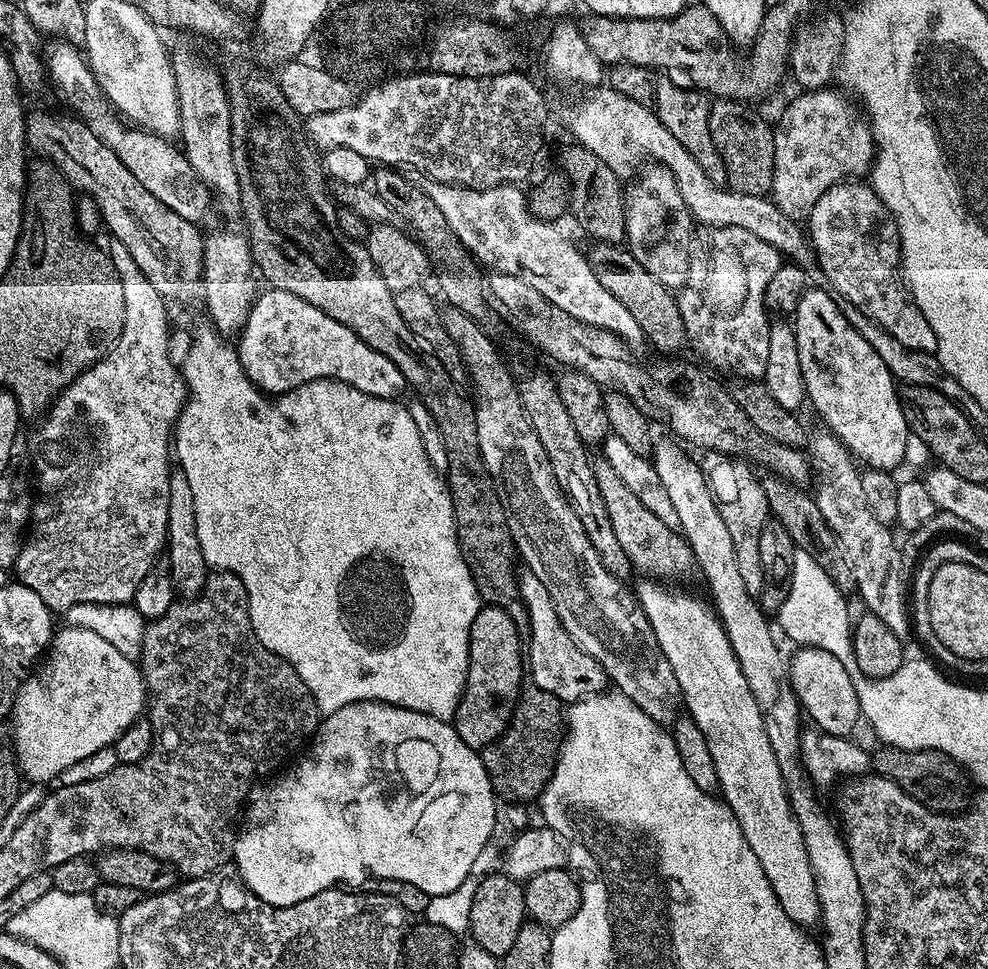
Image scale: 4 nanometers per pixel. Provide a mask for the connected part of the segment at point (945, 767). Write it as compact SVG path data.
M887 746L877 749L877 752L871 753L871 767L887 780L894 781L907 796L913 796L925 808L931 808L933 812L955 814L969 803L969 773L944 752L907 752L901 748Z

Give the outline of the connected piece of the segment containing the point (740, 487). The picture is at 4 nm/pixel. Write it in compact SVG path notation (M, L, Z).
M705 451L704 460L699 466L704 472L704 481L716 504L718 514L722 514L722 522L726 522L726 530L730 530L730 538L734 541L734 558L738 561L738 574L751 596L759 597L764 591L764 575L762 574L762 557L760 557L758 541L764 527L770 523L770 513L766 494L762 490L757 473L747 468L743 459L728 456L726 453Z

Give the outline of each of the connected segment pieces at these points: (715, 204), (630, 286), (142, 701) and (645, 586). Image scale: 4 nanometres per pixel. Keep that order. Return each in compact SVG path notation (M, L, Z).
M688 152L688 168L674 168L670 171L675 184L678 186L684 205L692 213L693 219L700 225L706 224L709 228L725 228L739 226L749 230L756 238L762 239L781 257L792 262L804 262L810 256L810 236L804 232L797 221L791 220L786 214L778 210L769 197L760 195L738 194L729 189L720 187L709 180L709 176L702 170L702 166L691 157Z
M599 242L591 245L592 252L587 253L589 263L601 284L610 290L634 316L635 321L642 328L649 345L660 354L676 354L679 348L687 345L688 331L682 322L679 312L677 297L654 274L647 272L643 266L632 257L627 247L615 244L602 244Z
M69 626L62 627L60 632L57 631L52 637L52 643L48 645L42 659L39 661L38 667L25 680L24 685L20 688L16 695L15 702L12 703L12 711L10 713L10 735L12 738L12 746L16 753L16 763L23 775L28 776L32 782L47 782L46 780L55 781L62 774L62 770L66 770L66 766L74 766L74 762L78 762L82 758L87 758L90 754L94 754L94 750L102 750L109 746L115 745L116 739L120 737L127 728L134 723L135 720L141 719L145 715L146 705L148 703L148 689L144 687L144 675L140 672L139 663L126 655L122 654L117 647L112 646L110 642L106 642L101 635L97 635L91 630L82 628L74 628Z
M651 578L638 580L634 584L636 601L658 638L662 654L666 654L666 662L670 662L670 670L674 670L674 678L678 678L686 712L688 708L687 715L696 723L698 730L702 730L706 746L710 746L710 758L714 758L714 770L718 770L719 795L734 814L734 818L738 818L738 826L742 826L742 834L746 834L750 850L754 850L758 862L762 862L762 870L782 910L786 910L786 914L798 926L815 925L820 919L820 903L818 890L814 886L814 870L810 870L810 858L806 854L804 835L798 826L796 815L792 813L778 758L774 758L770 738L766 738L758 702L754 702L754 694L750 694L750 686L746 686L746 674L742 674L742 666L738 666L738 658L726 630L720 625L720 617L707 599L699 600L698 597L688 596L684 592L672 592L668 586Z

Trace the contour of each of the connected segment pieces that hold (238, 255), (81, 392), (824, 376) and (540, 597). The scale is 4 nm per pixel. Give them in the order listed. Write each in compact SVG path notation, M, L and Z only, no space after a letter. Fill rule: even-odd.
M243 231L216 232L213 234L213 236L210 236L210 234L204 236L204 275L202 277L202 300L204 296L205 302L208 303L208 312L210 315L212 315L212 320L210 320L211 327L215 328L216 331L219 332L221 336L225 338L239 337L240 331L243 330L244 327L246 326L246 318L250 314L254 297L257 295L258 292L258 287L256 288L255 279L257 280L257 277L254 275L254 261L252 258L252 246L247 235L245 235Z
M112 240L107 245L106 251L112 260L114 270L120 274L120 281L126 294L126 322L116 345L104 359L92 368L88 368L82 373L76 381L68 387L65 392L57 396L52 407L44 413L40 424L36 428L36 433L32 436L32 464L36 467L36 480L40 483L40 492L38 499L32 506L32 518L30 527L20 546L20 553L16 559L14 569L15 579L19 583L25 584L46 606L53 610L65 610L78 603L102 603L102 604L126 604L133 599L135 591L139 588L139 583L146 578L147 574L154 565L156 560L161 559L168 542L168 507L170 506L170 478L172 472L168 468L170 464L170 445L174 440L174 429L176 421L180 418L180 412L184 408L184 401L188 398L188 388L184 384L184 378L181 369L170 362L168 353L168 308L163 296L154 290L154 285L142 270L138 270L138 262L130 258L130 250L122 246L122 242Z
M816 286L809 287L796 307L794 327L798 362L802 366L804 379L804 395L810 408L812 404L813 410L824 419L823 427L837 436L861 465L880 468L884 472L896 470L908 452L910 433L897 381L886 362L878 358L874 346L870 346L870 342L866 342L866 338L862 338L858 329L845 318L843 307L831 291L823 292Z
M522 574L518 577L518 596L524 599L524 608L528 611L528 632L526 636L526 668L530 673L533 685L546 690L551 696L561 702L575 702L584 696L591 696L594 692L605 691L609 683L608 675L602 670L602 666L590 654L586 654L573 642L570 634L562 626L558 618L558 610L554 610L554 602L550 602L550 594L542 582L534 574Z

